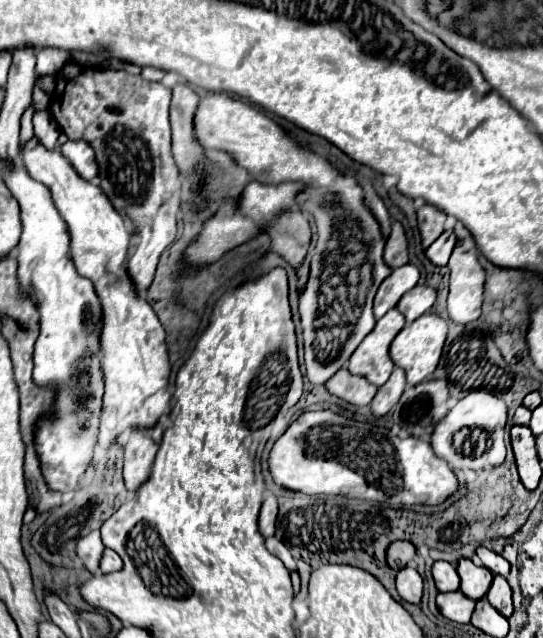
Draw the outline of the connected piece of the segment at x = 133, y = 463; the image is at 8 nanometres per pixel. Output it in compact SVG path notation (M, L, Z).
M130 432L124 448L124 482L130 494L134 494L150 478L156 452L158 446L148 432Z

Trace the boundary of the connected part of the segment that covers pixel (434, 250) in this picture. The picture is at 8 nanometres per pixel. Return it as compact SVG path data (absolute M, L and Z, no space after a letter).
M446 230L428 250L426 250L426 258L434 264L434 266L446 266L448 258L454 250L456 244L456 236L452 230Z

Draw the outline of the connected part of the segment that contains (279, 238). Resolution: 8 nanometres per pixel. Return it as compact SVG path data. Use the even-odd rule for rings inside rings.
M292 210L280 216L268 226L274 252L282 256L298 276L298 294L302 294L308 280L308 246L310 246L310 224L300 210Z

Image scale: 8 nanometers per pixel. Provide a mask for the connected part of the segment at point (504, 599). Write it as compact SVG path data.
M494 576L486 598L490 600L490 604L494 604L494 608L498 608L498 612L506 614L506 618L512 614L512 588L504 576Z

